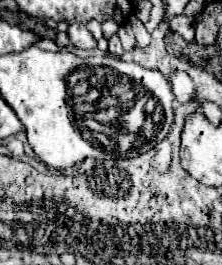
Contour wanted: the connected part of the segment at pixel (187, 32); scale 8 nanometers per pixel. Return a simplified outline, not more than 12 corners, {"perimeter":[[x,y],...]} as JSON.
{"perimeter":[[175,16],[171,30],[187,42],[195,40],[193,22],[187,16]]}

